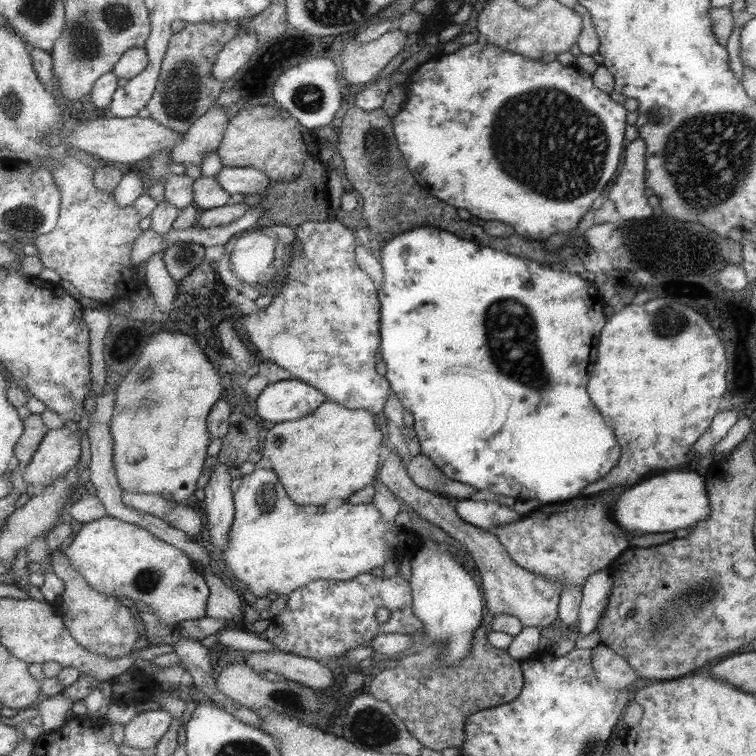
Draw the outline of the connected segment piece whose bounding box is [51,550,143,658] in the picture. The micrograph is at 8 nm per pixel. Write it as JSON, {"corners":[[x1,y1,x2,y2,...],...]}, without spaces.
{"corners":[[60,550,51,554,51,568,54,575,64,581,64,594,51,604,62,617,70,635,92,653,104,654,108,657,126,657,142,645,137,634,137,623,130,608,122,605,108,594,94,590,84,577,74,570,69,559]]}

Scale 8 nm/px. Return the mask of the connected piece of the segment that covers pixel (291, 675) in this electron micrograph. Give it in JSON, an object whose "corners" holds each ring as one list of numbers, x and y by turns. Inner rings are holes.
{"corners":[[278,650,249,652,242,663,260,672,283,674,284,678,301,683,313,690,326,690,333,685,332,666,324,665,312,658,301,657]]}

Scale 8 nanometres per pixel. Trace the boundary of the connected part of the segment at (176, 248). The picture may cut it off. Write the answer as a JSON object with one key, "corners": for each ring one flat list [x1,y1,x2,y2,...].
{"corners":[[176,241,164,252,164,263,177,282,188,276,204,259,205,247,196,243]]}

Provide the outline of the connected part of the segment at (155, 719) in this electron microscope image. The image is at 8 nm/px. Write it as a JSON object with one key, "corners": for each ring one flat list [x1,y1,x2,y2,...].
{"corners":[[164,710,142,711,124,726,123,744,140,750,155,748,169,732,170,722,172,716]]}

